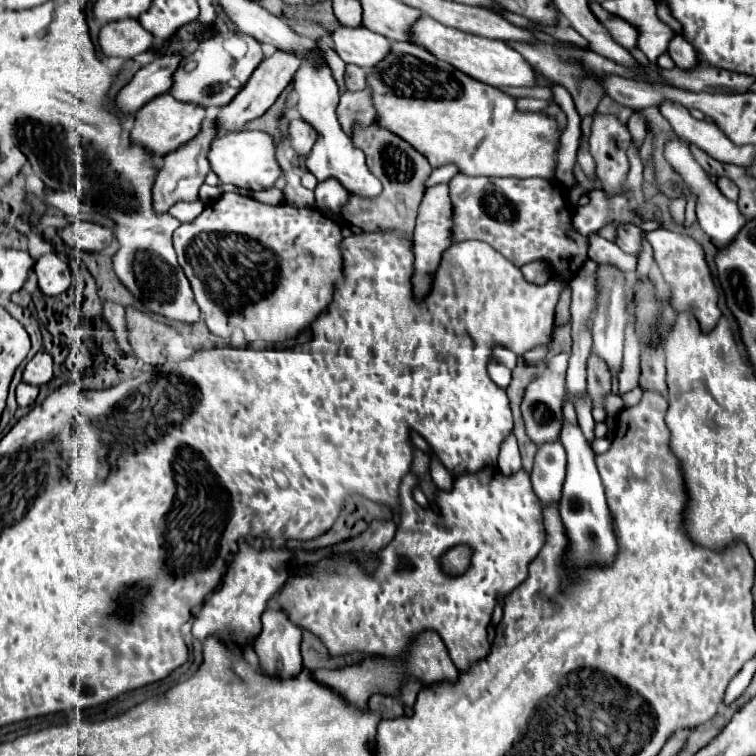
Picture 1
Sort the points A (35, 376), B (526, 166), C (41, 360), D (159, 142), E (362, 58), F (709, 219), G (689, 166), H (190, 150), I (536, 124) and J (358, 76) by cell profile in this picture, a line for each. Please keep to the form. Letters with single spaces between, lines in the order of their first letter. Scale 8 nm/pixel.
A C
B I
D
E
F G
H
J

